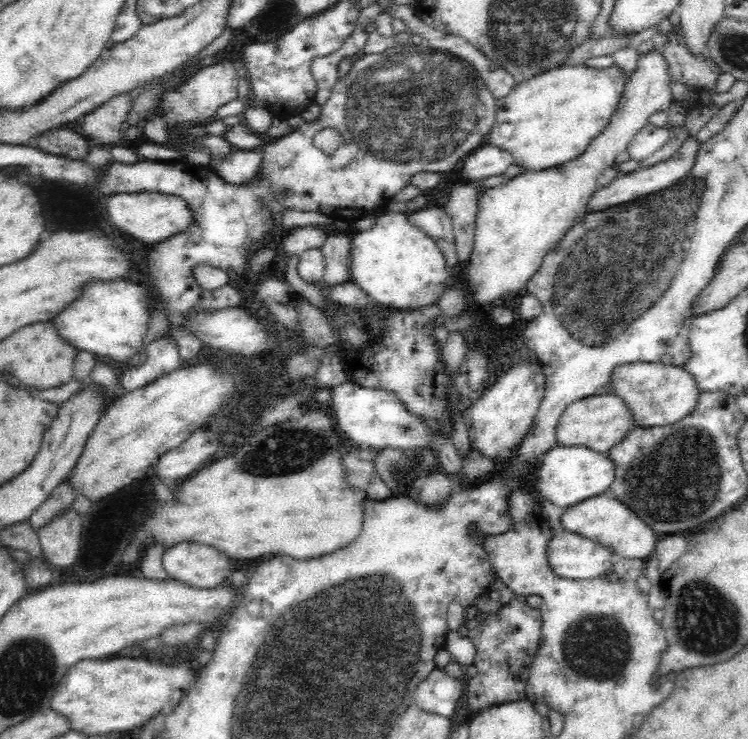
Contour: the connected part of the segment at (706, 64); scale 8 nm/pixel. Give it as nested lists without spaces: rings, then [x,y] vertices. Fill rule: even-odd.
[[[669,20],[662,21],[660,24],[661,31],[657,33],[650,42],[640,43],[637,47],[638,54],[644,54],[646,51],[650,49],[658,49],[662,55],[664,55],[664,59],[666,59],[666,63],[668,63],[668,73],[670,73],[670,80],[682,83],[690,91],[694,91],[699,94],[700,98],[695,100],[694,103],[687,108],[686,111],[690,110],[690,108],[698,107],[704,101],[704,92],[711,88],[715,88],[717,84],[717,78],[720,76],[720,73],[723,70],[712,60],[712,58],[708,56],[696,56],[689,51],[689,48],[686,46],[686,41],[682,32],[682,26],[673,26],[670,24]]]

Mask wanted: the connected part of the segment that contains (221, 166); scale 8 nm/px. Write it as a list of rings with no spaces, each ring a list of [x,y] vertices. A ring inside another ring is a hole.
[[[234,149],[223,159],[209,156],[209,165],[226,181],[241,185],[255,181],[259,177],[263,153],[252,150]]]

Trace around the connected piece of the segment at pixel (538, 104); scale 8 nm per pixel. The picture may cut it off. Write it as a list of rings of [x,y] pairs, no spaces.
[[[562,63],[545,70],[513,87],[505,98],[497,100],[495,122],[485,138],[485,144],[500,147],[514,157],[514,164],[523,170],[546,170],[560,166],[577,156],[610,124],[625,90],[626,73],[616,63],[606,68],[592,68],[586,64]]]

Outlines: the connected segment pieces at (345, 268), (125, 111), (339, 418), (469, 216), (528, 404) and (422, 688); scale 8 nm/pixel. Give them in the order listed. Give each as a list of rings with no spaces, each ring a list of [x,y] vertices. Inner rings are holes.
[[[330,232],[321,246],[325,258],[323,279],[328,286],[350,281],[352,241],[343,232]]]
[[[128,93],[114,95],[109,101],[82,117],[79,133],[95,145],[107,148],[122,145],[120,126],[126,120],[131,108],[132,101]]]
[[[346,381],[342,384],[331,387],[331,403],[332,412],[334,412],[334,422],[336,430],[340,433],[342,438],[350,438],[352,442],[360,444],[360,448],[398,448],[402,450],[410,450],[414,452],[416,449],[430,449],[434,450],[434,455],[440,463],[440,468],[446,471],[450,476],[457,479],[458,474],[463,473],[462,459],[459,456],[456,448],[454,447],[451,438],[447,434],[433,434],[429,426],[426,423],[422,423],[420,417],[412,415],[412,412],[406,409],[406,406],[402,404],[398,395],[392,391],[377,389],[376,387],[360,386],[352,381]]]
[[[460,181],[460,184],[452,186],[449,197],[443,202],[444,210],[452,219],[457,257],[460,264],[470,258],[474,246],[475,220],[480,194],[478,183]]]
[[[522,361],[504,372],[480,398],[463,412],[462,419],[468,430],[471,446],[490,460],[495,460],[504,450],[514,451],[532,428],[544,390],[546,375],[540,362]]]
[[[436,667],[417,684],[412,696],[413,705],[432,714],[449,718],[462,698],[462,683],[444,669]]]

